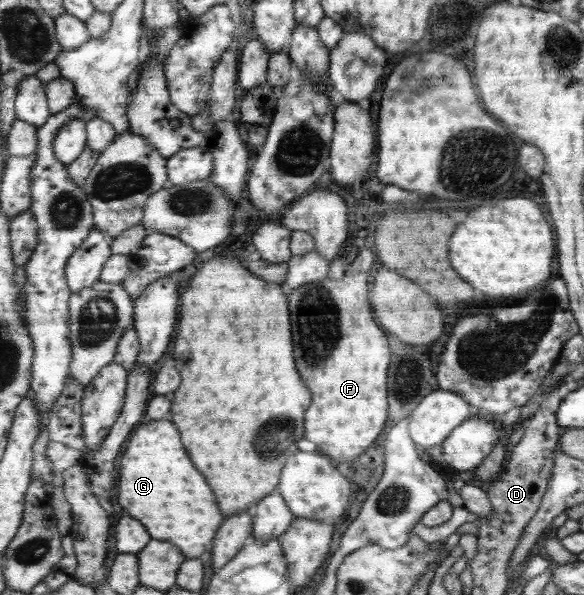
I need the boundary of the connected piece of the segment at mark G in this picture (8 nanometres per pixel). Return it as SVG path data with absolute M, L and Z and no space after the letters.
M151 421L134 431L129 439L129 449L126 449L122 457L118 501L122 504L123 512L129 511L129 516L140 520L152 539L168 540L177 545L186 559L199 557L205 552L211 553L215 547L216 534L225 520L224 515L219 513L215 495L205 477L193 467L185 447L181 445L177 427L171 421Z

